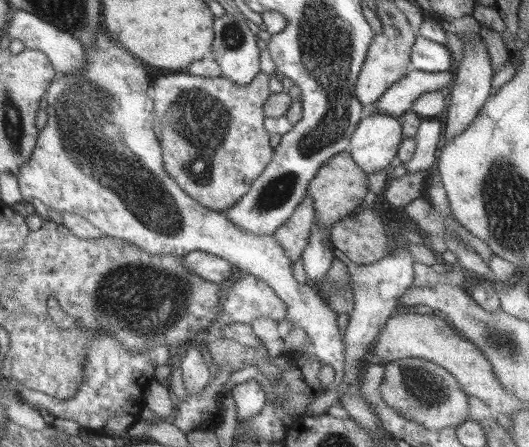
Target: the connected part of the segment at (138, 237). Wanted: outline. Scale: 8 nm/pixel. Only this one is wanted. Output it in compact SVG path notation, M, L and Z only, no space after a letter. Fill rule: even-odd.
M102 25L94 32L94 39L94 46L84 46L85 67L79 73L61 74L46 90L46 126L39 131L31 158L28 163L21 165L17 176L21 201L32 203L38 199L44 206L60 214L66 212L80 215L108 237L129 241L150 255L185 257L192 251L204 251L229 261L243 273L254 275L267 283L287 305L284 321L296 322L311 339L313 354L320 362L332 365L335 370L334 381L328 385L326 392L306 407L308 415L326 414L339 400L339 384L343 382L344 376L345 345L343 330L337 323L338 313L324 301L316 287L300 283L294 277L291 260L273 234L259 236L244 231L239 225L233 224L224 212L204 207L174 181L165 168L163 151L155 134L157 117L153 107L152 77L148 79L144 69L148 66L142 65L126 49L116 47Z

